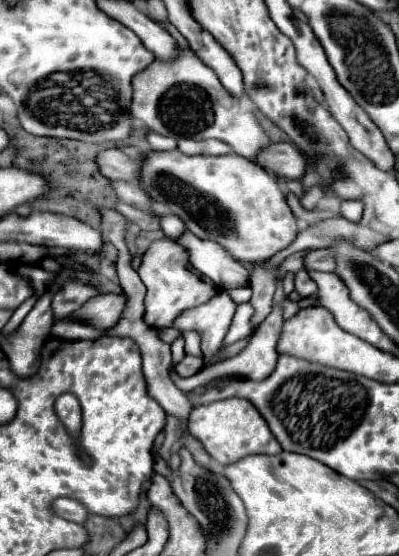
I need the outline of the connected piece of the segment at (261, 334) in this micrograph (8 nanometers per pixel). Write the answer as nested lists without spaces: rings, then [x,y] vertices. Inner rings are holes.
[[[273,309],[273,311],[269,313],[269,317],[267,317],[267,319],[257,327],[257,331],[251,335],[247,347],[245,347],[239,355],[235,355],[235,357],[231,357],[231,359],[225,359],[225,361],[221,361],[221,363],[215,363],[215,365],[211,365],[211,367],[205,367],[203,371],[199,371],[199,373],[193,375],[193,377],[187,377],[187,379],[179,377],[179,375],[175,373],[174,366],[172,366],[170,371],[171,378],[175,385],[181,387],[181,391],[185,391],[185,393],[189,393],[189,391],[193,391],[193,389],[205,385],[205,383],[211,381],[213,377],[235,375],[235,373],[241,375],[241,377],[249,377],[249,379],[257,379],[257,381],[259,381],[259,377],[267,377],[267,375],[273,371],[273,365],[275,365],[275,361],[277,361],[277,357],[279,357],[275,347],[277,347],[277,339],[279,339],[279,333],[281,333],[281,325],[283,325],[281,309]]]

